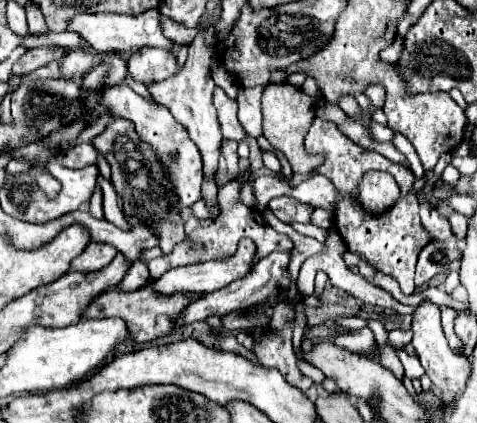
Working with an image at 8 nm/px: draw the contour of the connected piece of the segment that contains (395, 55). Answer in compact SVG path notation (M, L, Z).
M397 35L390 44L390 46L386 47L381 53L380 53L380 59L384 62L390 62L395 63L401 56L401 53L403 52L404 46L403 46L403 38L399 35Z

